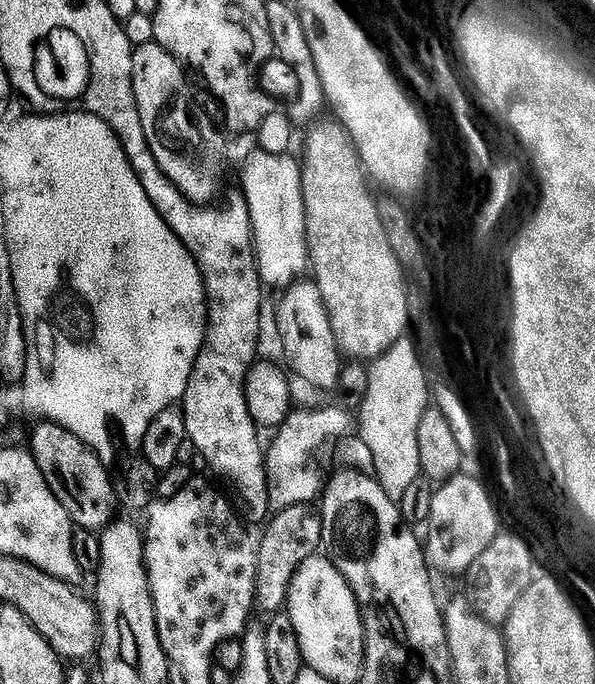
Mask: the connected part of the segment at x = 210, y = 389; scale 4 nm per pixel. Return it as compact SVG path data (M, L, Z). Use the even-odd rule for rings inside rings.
M137 139L138 140L132 140L126 144L126 153L132 163L132 169L136 171L136 176L140 179L146 194L150 198L150 202L156 208L158 214L162 216L166 222L166 226L170 226L170 230L174 234L178 234L178 238L184 243L184 245L186 245L186 247L188 247L190 254L196 260L197 266L200 267L200 272L204 275L204 290L208 294L208 330L204 337L204 346L200 350L200 357L196 359L196 365L192 371L192 377L188 383L188 389L184 392L184 399L182 401L182 409L184 408L184 410L182 410L184 431L190 444L193 444L193 446L204 455L205 462L208 463L218 475L225 476L230 483L236 484L237 490L240 491L254 507L264 508L268 503L268 484L265 476L265 453L262 451L262 444L260 448L260 436L258 434L260 432L258 431L258 425L251 418L250 410L247 406L247 398L245 396L245 377L248 374L250 365L258 356L258 354L256 354L256 339L260 336L260 303L263 302L264 294L266 294L256 268L253 253L252 232L244 232L244 228L232 228L232 216L227 216L227 214L219 207L216 209L214 208L215 206L193 206L189 203L188 200L185 199L183 193L181 193L179 189L168 180L166 174L164 174L163 170L159 168L159 164L155 160L154 154L151 152L151 147L148 145L147 139Z

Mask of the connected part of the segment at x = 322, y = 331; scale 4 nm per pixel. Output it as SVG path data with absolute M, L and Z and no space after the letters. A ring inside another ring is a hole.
M296 282L283 293L280 309L276 312L276 328L284 347L287 367L297 372L306 383L320 392L332 392L340 384L340 343L330 326L328 311L318 286L314 282Z

